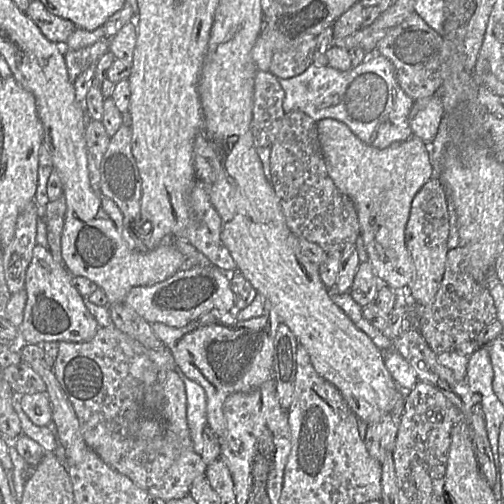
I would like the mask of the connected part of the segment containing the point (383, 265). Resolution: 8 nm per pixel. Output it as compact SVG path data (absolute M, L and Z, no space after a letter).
M326 118L317 121L317 131L329 176L340 192L355 204L360 237L368 254L368 262L384 284L396 292L406 292L411 285L415 267L405 244L405 227L409 219L412 200L421 187L432 178L427 144L415 137L379 149L360 140L343 122Z

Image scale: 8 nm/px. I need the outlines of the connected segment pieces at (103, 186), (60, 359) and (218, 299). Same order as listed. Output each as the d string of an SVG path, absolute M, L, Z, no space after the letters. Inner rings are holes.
M122 125L110 137L108 148L100 166L99 194L111 199L119 208L123 217L123 227L129 231L129 226L136 230L148 223L141 214L142 182L135 158L132 153L132 131L130 126Z
M114 326L99 328L88 341L59 342L52 371L79 420L82 437L109 466L127 476L149 494L165 501L189 495L195 479L204 476L207 464L192 448L176 454L165 441L165 425L161 416L146 407L145 391L161 371L177 369L171 352L149 349Z
M213 264L180 270L156 284L134 287L123 303L151 324L160 322L176 328L184 327L214 309L230 311L234 308L231 273L227 275L227 272L234 271L227 271Z

